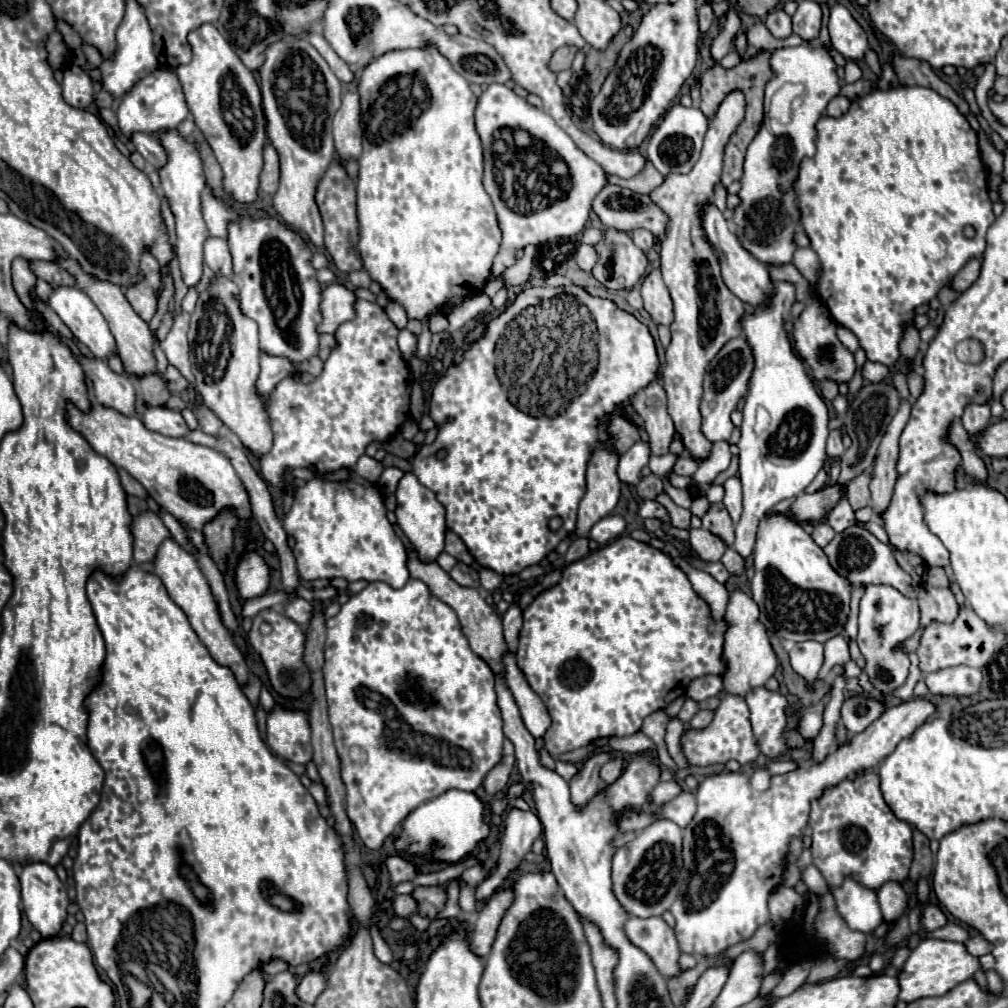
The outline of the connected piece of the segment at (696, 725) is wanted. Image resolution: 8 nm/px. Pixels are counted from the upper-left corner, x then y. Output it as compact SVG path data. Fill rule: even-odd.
M700 710L700 712L690 720L690 728L694 728L694 730L706 728L706 726L710 724L712 716L714 716L714 712L710 712L710 710Z

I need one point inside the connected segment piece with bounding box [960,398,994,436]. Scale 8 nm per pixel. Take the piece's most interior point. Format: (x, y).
(976, 416)

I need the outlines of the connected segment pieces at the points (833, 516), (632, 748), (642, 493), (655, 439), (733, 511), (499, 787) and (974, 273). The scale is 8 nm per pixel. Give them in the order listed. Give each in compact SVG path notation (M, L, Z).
M842 498L840 504L828 514L828 520L826 520L836 532L844 532L846 528L854 526L856 524L856 516L854 516L854 510L850 508L848 500Z
M636 732L634 736L624 736L624 738L610 738L608 746L610 750L628 752L628 754L642 754L646 750L654 750L652 740L646 738L642 732Z
M650 474L650 476L646 476L638 482L636 492L638 492L640 498L656 498L664 492L664 482L656 474Z
M650 382L646 388L638 390L632 402L636 414L644 420L652 454L664 456L670 450L674 436L674 422L666 412L666 392L658 382Z
M732 476L732 478L726 478L722 486L724 486L724 506L736 524L742 514L742 484L738 476Z
M506 762L498 764L483 782L483 788L490 794L490 796L496 796L498 792L502 792L506 786L508 786L508 778L510 778L510 766Z
M974 258L974 260L970 260L970 262L954 276L952 288L954 288L958 294L964 292L966 288L970 288L970 284L974 284L974 280L978 278L978 274L980 274L980 258Z

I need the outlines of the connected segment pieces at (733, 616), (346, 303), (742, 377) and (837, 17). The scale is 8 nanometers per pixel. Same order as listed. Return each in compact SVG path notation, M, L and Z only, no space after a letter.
M736 588L730 594L728 608L726 608L724 616L730 624L730 628L726 632L726 640L724 640L724 660L728 664L728 672L722 678L724 680L724 690L730 692L730 694L746 696L746 692L750 688L766 684L766 680L776 672L778 658L776 658L776 654L772 650L772 644L768 640L766 626L760 622L758 604L754 604L754 600L746 592Z
M330 284L322 292L322 324L318 324L318 332L334 334L336 328L354 318L354 294L342 284Z
M742 336L726 342L724 348L708 364L706 376L704 376L704 396L702 396L702 402L700 402L700 414L702 414L702 434L712 444L718 442L718 440L728 440L730 438L730 434L734 430L730 414L738 406L740 398L746 394L748 378L752 374L752 368L754 368L752 350Z
M836 2L830 8L830 18L828 18L828 30L830 30L830 40L832 46L848 60L860 60L864 58L868 50L868 40L862 30L862 26L856 22L856 18L850 14L850 10Z

